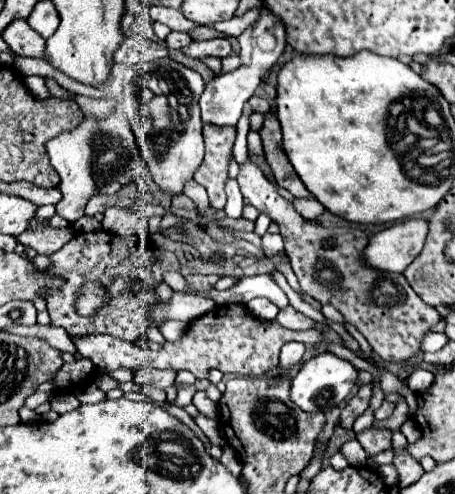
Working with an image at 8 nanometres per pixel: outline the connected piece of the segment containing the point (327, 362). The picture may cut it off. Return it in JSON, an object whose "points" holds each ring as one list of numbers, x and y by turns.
{"points":[[322,352,308,362,302,364,298,376,292,380,290,388,290,398,304,410,304,412,326,412,332,410,334,406,340,406,356,386,358,370,352,362,332,354,332,352]]}

